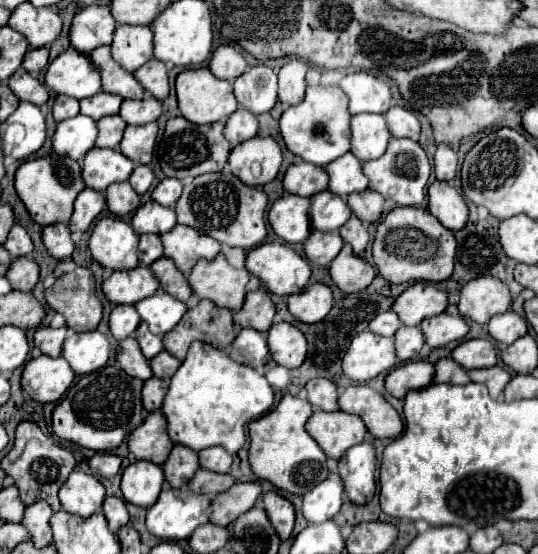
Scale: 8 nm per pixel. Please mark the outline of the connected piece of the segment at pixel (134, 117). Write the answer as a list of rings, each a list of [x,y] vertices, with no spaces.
[[[147,92],[143,100],[123,100],[119,114],[127,124],[147,124],[161,116],[161,100]]]

